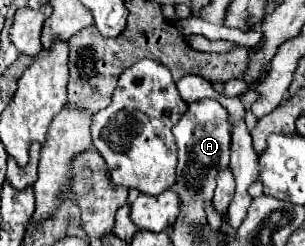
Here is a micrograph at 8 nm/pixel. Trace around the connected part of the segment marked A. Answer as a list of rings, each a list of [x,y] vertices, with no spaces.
[[[200,99],[188,105],[184,117],[172,129],[178,143],[178,171],[174,191],[180,195],[182,213],[186,213],[186,223],[202,225],[206,223],[204,201],[210,201],[216,187],[216,173],[230,163],[230,123],[228,113],[216,99]]]

